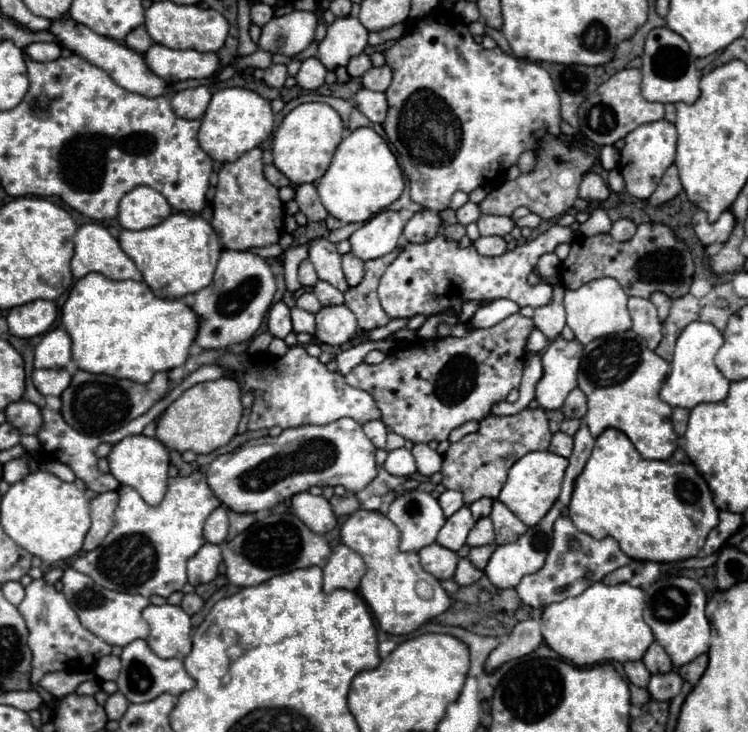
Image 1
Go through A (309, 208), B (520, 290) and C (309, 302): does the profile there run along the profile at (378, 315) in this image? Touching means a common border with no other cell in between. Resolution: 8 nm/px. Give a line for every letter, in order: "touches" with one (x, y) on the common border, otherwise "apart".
A: apart
B: touches (379, 282)
C: apart

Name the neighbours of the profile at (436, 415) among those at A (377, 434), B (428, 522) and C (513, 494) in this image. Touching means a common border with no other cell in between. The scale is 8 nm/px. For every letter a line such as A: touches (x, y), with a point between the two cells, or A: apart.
A: touches (384, 424)
B: apart
C: apart

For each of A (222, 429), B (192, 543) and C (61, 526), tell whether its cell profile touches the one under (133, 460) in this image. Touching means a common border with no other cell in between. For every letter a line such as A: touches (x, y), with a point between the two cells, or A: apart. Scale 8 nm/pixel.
A: touches (162, 443)
B: touches (143, 498)
C: apart

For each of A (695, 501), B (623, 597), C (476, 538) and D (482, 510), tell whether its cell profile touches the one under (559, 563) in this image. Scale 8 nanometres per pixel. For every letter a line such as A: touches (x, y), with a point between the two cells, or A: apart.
A: touches (601, 538)
B: touches (571, 596)
C: apart
D: apart

